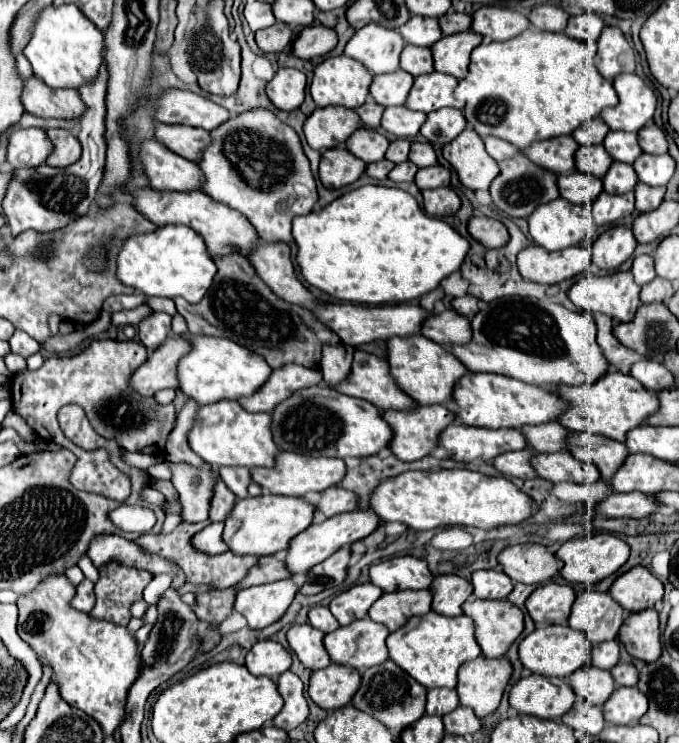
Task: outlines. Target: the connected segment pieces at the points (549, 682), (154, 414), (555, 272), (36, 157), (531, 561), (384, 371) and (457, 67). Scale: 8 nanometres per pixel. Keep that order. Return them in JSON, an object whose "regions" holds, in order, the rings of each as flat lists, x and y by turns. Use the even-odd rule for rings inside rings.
{"regions":[[[529,675,529,677,519,679,509,691,509,705,517,713,535,715,539,719,559,719,563,713,567,713,567,709,571,709,573,703,575,703,575,695,573,695,573,689,571,689,569,681,557,679,557,677]],[[97,339,85,351,71,357,51,357,37,371,23,371,13,377,11,399,13,409,27,421,27,425,45,441,61,443,69,451,75,447,61,431,57,413,63,405,77,403,85,409,87,419,93,429,107,437,115,439,119,447,127,451,161,455,169,433,175,427,175,407,159,405,155,399,145,401,125,401,125,399,143,399,131,389,131,375,135,369,147,361,147,349,135,341,113,341]],[[531,245,517,255,517,267,523,279,553,285,575,275,581,275,591,265,591,251,585,247,567,247,561,251,547,251]],[[17,129,9,137,7,161,19,167,39,167,51,155,51,139,43,129]],[[539,543,505,547,497,559,501,563,501,569,513,581,527,585,541,585,563,567,563,563]],[[355,351,351,377,347,381,343,381,343,385,337,385,335,391,349,395,349,397,365,399,381,411,415,409,417,403,411,397,407,397,399,389,397,381,391,377,393,375,389,373,387,359,381,359,381,357,365,353,365,351]],[[471,29,441,37,431,47,435,59,435,71,453,75,455,79,463,79,467,75,469,55,477,45,481,45,481,41,483,37,479,33,473,33]]]}

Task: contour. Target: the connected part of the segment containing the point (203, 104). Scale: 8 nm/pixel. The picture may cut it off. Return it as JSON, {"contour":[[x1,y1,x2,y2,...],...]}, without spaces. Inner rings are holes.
{"contour":[[169,89,157,99,155,119,169,125,189,125,201,127,205,131,213,131,225,121,229,121,231,113,213,101,207,101,201,95,181,89]]}

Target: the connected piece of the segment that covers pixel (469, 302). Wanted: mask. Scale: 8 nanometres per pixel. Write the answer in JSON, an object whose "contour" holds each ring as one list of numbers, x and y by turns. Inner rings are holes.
{"contour":[[463,295,463,297,457,297,457,299,453,299,453,309,457,311,457,313,461,313,461,315,465,315,465,317,475,317,475,313,479,311,479,307,477,307,477,297,473,297,473,295]]}

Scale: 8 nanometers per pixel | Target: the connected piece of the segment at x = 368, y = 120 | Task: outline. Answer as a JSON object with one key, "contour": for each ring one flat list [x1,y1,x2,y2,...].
{"contour":[[369,99,363,107,359,107,359,109,357,109,357,115,359,115,359,117,361,117,361,121,365,123,365,127,379,129,379,125,381,125,381,115,383,115,383,107]]}

